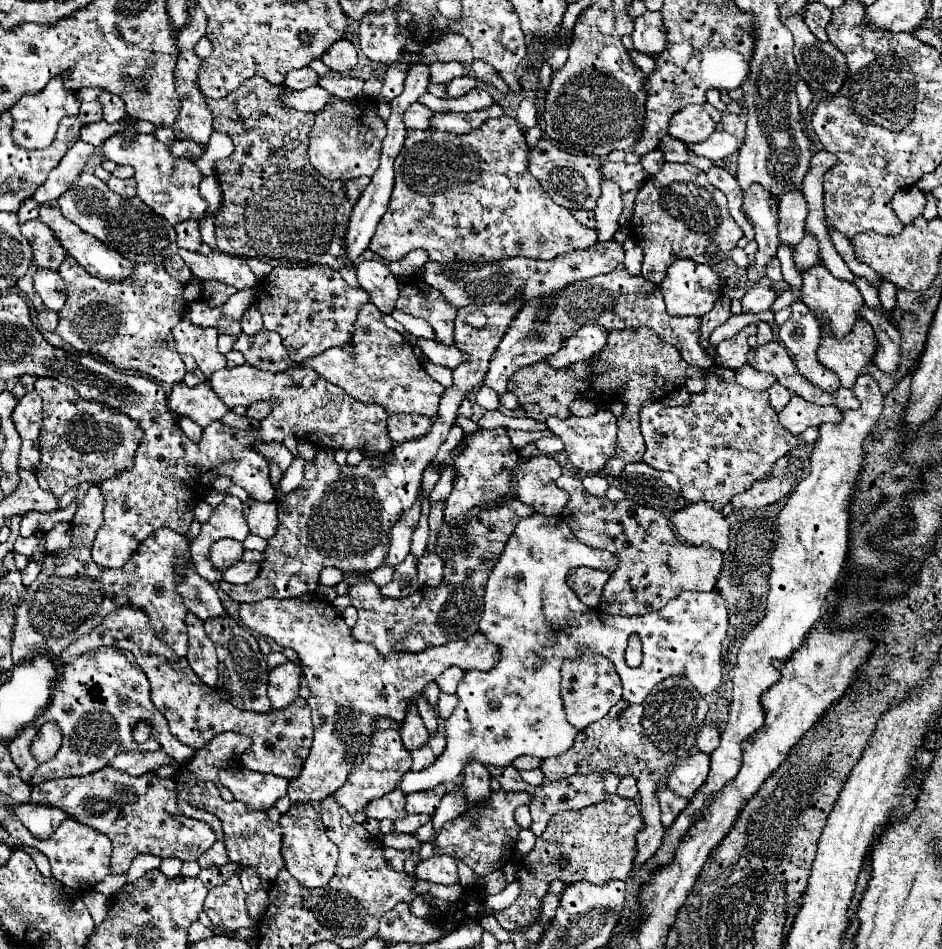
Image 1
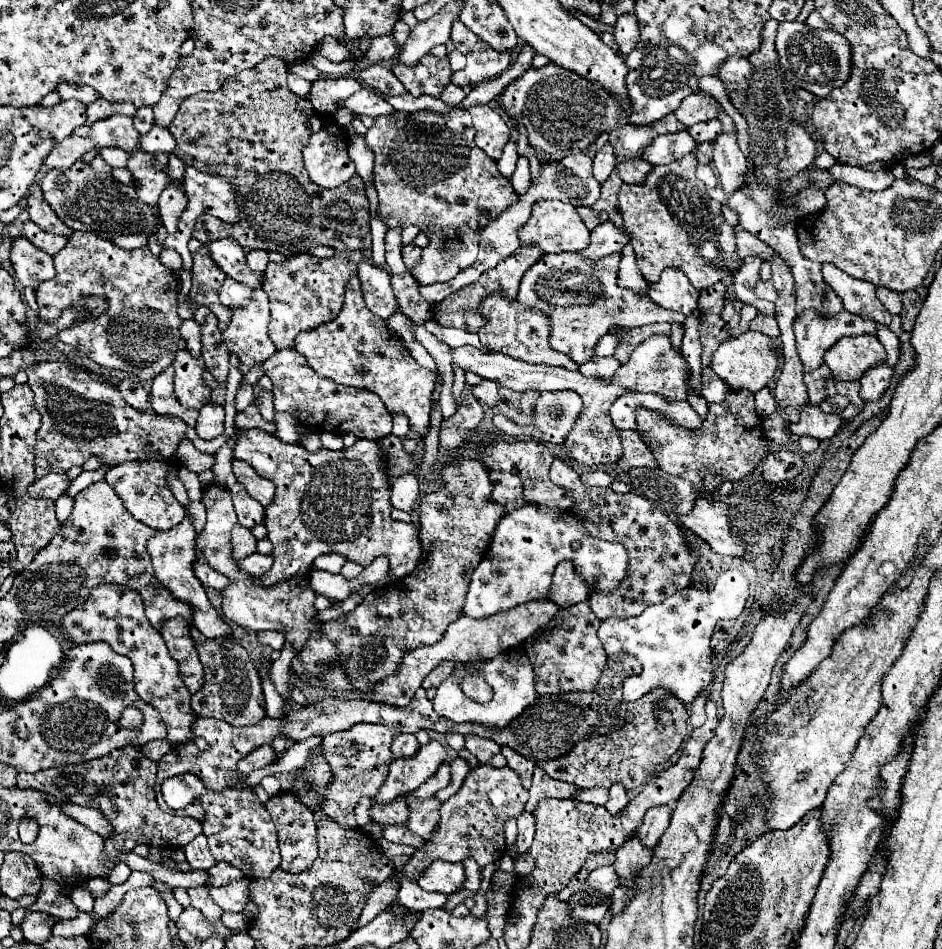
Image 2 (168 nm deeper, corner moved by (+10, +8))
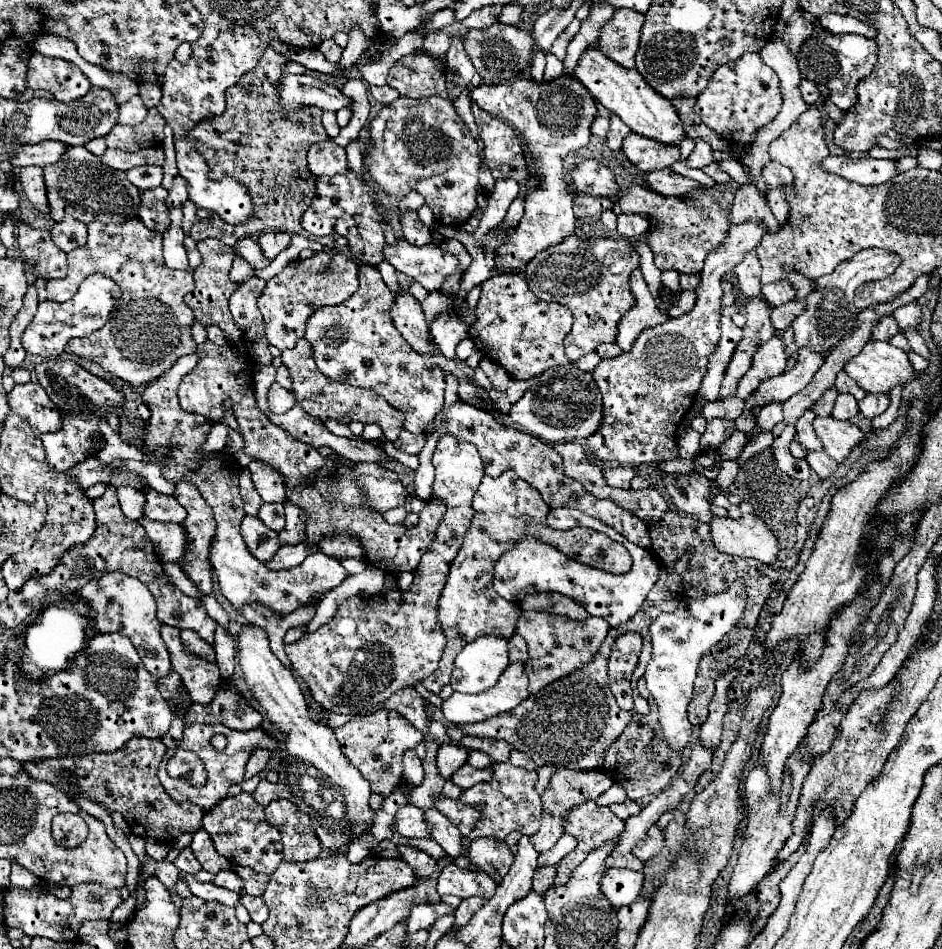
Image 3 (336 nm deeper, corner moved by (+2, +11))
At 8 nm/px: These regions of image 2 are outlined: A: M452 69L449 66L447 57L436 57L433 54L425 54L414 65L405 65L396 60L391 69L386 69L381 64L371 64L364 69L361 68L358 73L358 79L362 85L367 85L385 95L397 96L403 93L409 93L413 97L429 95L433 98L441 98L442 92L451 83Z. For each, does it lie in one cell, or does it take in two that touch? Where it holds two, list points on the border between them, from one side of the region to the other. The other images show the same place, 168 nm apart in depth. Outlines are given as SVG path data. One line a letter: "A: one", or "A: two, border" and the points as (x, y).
A: two, border (390, 69), (390, 72), (400, 82), (405, 92)

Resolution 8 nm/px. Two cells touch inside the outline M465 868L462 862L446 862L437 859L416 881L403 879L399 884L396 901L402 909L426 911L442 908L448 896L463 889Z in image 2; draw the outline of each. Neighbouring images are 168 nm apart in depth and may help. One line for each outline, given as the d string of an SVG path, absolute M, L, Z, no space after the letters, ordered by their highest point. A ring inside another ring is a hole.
M437 859L425 870L418 880L421 890L450 896L463 889L465 884L465 868L462 862L446 862Z
M403 879L399 886L396 901L405 910L423 912L427 909L442 908L448 899L448 896L445 894L434 894L434 892L421 890L418 882L410 879Z

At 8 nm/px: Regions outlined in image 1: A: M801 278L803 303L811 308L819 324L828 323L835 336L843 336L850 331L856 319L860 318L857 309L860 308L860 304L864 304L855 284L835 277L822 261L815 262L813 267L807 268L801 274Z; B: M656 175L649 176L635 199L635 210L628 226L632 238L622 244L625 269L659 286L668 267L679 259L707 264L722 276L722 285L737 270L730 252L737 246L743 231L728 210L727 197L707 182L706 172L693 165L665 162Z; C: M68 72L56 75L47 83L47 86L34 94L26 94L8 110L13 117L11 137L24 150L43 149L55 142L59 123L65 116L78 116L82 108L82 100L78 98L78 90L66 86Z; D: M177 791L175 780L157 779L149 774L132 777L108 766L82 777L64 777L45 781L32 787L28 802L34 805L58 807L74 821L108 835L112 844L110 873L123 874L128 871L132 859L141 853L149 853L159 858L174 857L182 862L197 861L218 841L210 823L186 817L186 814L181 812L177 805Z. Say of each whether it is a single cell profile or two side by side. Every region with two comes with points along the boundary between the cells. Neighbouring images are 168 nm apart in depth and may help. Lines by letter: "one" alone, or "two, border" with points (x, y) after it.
A: one
B: two, border (632, 237), (642, 252), (639, 267), (640, 273)
C: one
D: one

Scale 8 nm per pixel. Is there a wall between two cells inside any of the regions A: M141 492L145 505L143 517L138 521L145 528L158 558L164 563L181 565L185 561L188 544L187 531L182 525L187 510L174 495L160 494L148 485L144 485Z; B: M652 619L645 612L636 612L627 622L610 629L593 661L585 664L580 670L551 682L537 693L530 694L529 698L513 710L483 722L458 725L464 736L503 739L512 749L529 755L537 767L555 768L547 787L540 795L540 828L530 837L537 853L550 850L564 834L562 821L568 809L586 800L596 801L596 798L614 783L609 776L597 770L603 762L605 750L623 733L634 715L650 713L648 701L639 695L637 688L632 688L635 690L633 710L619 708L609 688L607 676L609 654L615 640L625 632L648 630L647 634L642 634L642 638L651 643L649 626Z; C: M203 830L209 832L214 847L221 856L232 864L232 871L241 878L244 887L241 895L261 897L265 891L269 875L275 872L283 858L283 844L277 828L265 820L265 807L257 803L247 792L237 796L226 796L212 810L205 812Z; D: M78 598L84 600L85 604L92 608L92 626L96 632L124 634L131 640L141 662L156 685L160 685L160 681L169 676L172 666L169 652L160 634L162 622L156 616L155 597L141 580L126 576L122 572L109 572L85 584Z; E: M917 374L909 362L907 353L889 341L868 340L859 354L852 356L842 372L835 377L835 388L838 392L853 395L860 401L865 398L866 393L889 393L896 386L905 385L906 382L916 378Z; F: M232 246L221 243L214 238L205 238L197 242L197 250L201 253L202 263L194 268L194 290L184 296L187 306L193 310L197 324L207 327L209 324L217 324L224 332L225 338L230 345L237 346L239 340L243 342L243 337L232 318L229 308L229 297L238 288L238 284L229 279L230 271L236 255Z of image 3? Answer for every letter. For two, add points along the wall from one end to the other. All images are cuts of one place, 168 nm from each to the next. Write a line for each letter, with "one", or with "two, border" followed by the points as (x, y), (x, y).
A: two, border (143, 517), (149, 520), (181, 524)
B: two, border (555, 769), (562, 766), (573, 770), (596, 770)
C: two, border (233, 866), (243, 865), (251, 867), (257, 872), (268, 875)
D: one
E: two, border (843, 371), (855, 382), (865, 393)
F: one

